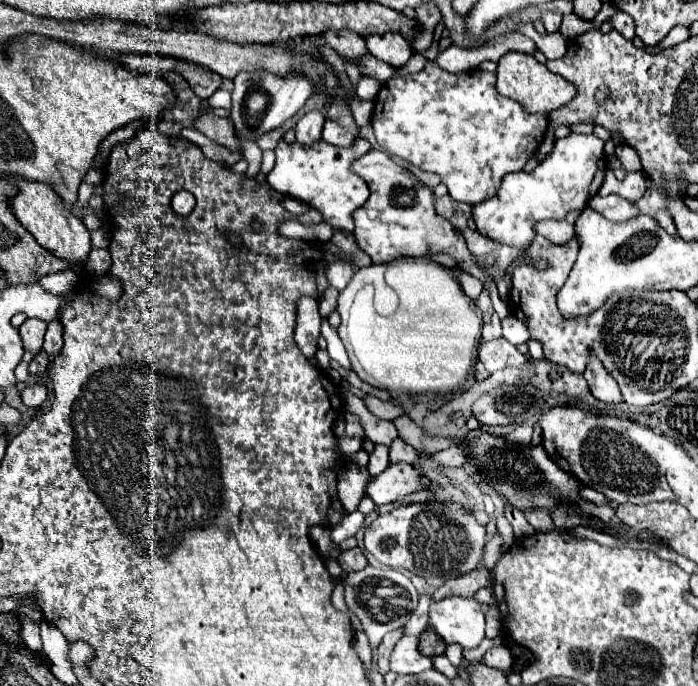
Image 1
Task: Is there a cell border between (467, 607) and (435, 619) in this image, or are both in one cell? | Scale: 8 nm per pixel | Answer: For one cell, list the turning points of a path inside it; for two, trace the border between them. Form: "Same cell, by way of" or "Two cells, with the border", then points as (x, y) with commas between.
Same cell, by way of (451, 619)

